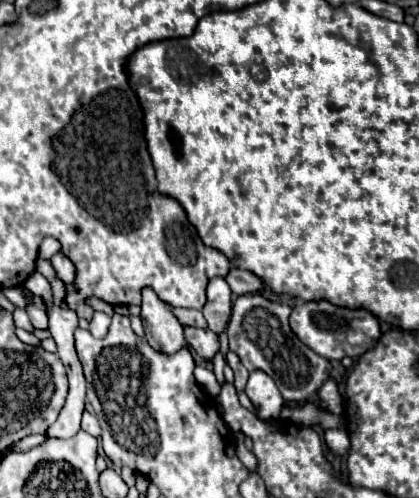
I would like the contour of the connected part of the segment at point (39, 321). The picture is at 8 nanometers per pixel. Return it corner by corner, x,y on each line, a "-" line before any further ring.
28,303
28,305
26,305
26,313
28,313
28,317
30,317
30,321
32,321
32,325
34,325
36,329
46,329
46,327
48,327
46,311
40,309
38,305

